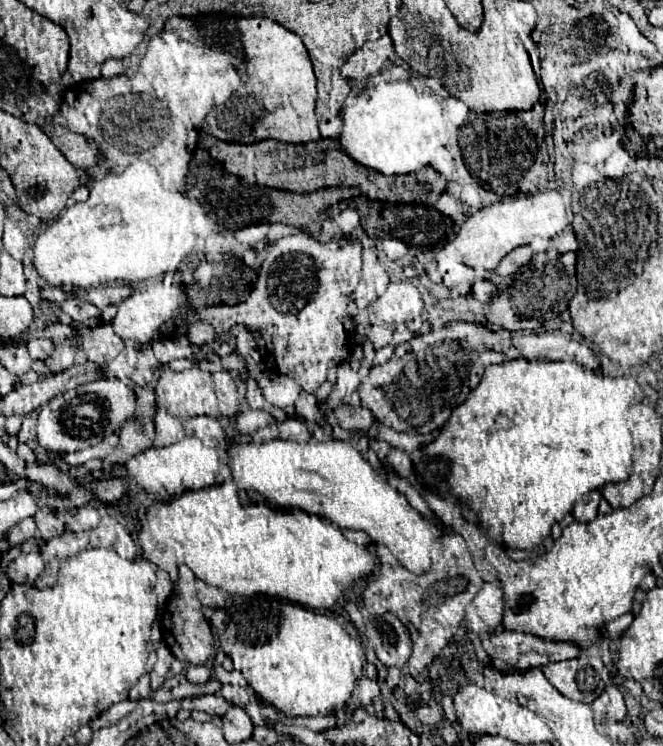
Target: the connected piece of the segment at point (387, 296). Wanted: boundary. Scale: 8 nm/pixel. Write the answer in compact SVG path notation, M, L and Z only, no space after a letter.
M391 281L387 291L371 305L371 311L383 323L401 325L421 319L423 301L413 283Z

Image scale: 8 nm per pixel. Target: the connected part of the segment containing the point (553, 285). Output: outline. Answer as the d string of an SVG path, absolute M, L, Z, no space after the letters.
M545 251L535 255L515 277L515 283L509 285L505 291L501 291L491 305L487 307L487 321L495 327L501 327L505 331L535 331L545 321L557 317L567 309L569 299L575 293L575 281L573 281L573 253L555 253Z

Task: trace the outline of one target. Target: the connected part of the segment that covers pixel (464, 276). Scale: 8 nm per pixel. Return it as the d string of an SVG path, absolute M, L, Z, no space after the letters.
M459 265L459 267L455 267L455 269L451 269L451 271L447 271L447 273L443 275L443 285L445 285L447 289L451 289L453 293L469 295L475 279L477 279L477 275L475 275L475 271L473 271L471 267Z

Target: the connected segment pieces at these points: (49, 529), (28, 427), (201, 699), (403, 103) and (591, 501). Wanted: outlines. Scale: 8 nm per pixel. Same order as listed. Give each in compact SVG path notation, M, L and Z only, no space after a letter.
M41 509L35 513L33 521L37 523L41 539L51 539L51 537L63 533L63 529L65 529L65 519L59 513L49 513L49 511Z
M23 417L17 439L19 439L19 443L27 443L29 447L33 447L33 443L35 443L35 421L31 417Z
M199 695L193 699L193 709L201 709L209 715L217 715L223 717L225 711L229 711L229 707L233 707L231 703L227 703L221 695Z
M409 81L377 83L365 89L355 105L343 111L341 145L359 165L383 175L407 175L421 171L437 147L447 145L449 127L443 101L431 93L415 89Z
M593 489L593 491L585 493L585 495L577 501L577 505L575 505L575 509L573 509L575 517L577 517L579 521L593 521L593 519L597 517L597 503L599 503L601 497L603 497L603 491L601 491L601 489Z

